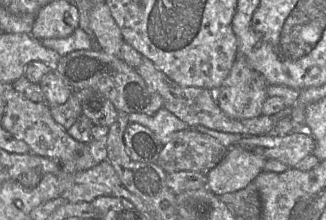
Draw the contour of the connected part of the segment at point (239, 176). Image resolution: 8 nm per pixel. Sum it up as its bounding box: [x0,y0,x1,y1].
[207,145,267,195]

